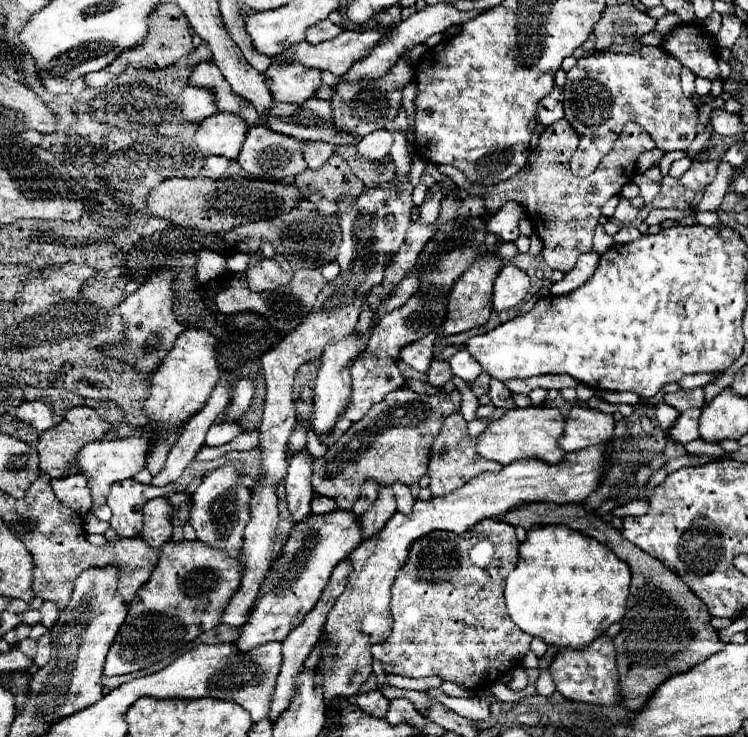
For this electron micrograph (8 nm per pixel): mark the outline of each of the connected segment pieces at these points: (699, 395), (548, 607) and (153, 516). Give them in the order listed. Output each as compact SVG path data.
M679 388L673 394L665 394L663 400L669 406L677 408L679 412L683 412L683 410L689 410L689 408L703 408L705 394L703 394L703 388L695 388L695 390L683 390L683 388Z
M547 524L545 528L527 530L527 538L519 546L517 566L505 580L505 602L509 618L525 634L543 638L547 644L555 644L559 648L585 648L585 644L593 642L613 622L623 618L629 584L629 566L613 556L613 552L601 542L573 528Z
M153 498L143 508L143 530L139 534L141 540L151 548L159 548L165 540L171 538L171 522L169 522L169 504L165 498Z

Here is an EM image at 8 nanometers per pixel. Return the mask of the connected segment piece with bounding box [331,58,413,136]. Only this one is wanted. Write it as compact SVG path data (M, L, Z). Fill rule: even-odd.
M401 58L393 70L379 78L377 82L373 80L365 80L365 82L341 82L335 88L335 94L331 98L331 108L333 108L333 124L337 124L337 128L341 128L343 132L349 132L353 136L365 136L371 134L375 130L383 130L391 126L393 116L397 114L399 106L401 106L401 88L407 86L409 82L413 82L413 68L411 64Z

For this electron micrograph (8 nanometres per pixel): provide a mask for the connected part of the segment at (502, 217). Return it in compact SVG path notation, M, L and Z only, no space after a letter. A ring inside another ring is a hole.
M507 202L497 214L485 218L485 232L499 236L501 240L517 240L521 236L519 222L527 218L525 206L517 202Z

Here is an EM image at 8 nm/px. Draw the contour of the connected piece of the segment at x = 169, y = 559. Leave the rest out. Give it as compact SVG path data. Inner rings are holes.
M199 540L165 542L161 546L159 562L151 574L151 580L145 582L137 590L133 602L129 602L127 618L121 624L121 628L111 644L103 674L117 676L117 674L131 674L141 668L147 668L147 666L171 656L181 646L195 640L199 634L215 628L221 622L221 612L223 612L225 604L229 604L233 594L241 586L241 570L243 570L241 556L225 556L225 552L221 552L217 548L209 548L209 544L201 544Z

